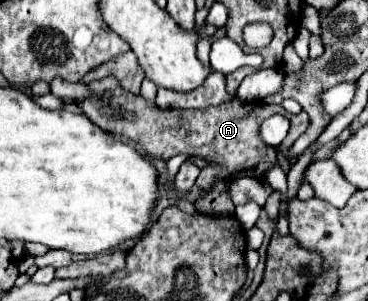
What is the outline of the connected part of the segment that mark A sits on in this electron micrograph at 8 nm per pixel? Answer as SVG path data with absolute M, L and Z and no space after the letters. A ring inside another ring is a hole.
M99 79L91 81L89 89L93 93L111 93L111 99L107 103L101 103L99 99L83 99L77 101L77 105L83 109L83 113L103 131L125 137L133 141L141 151L155 159L171 159L175 155L199 155L207 161L207 165L201 169L199 177L199 189L209 191L213 183L221 179L237 179L237 177L267 177L267 173L279 165L279 153L283 157L289 157L291 145L297 137L301 137L309 129L309 115L301 111L299 115L291 115L283 109L283 105L265 105L265 103L243 103L241 99L233 99L227 103L221 103L217 107L207 109L169 109L163 111L155 107L153 103L147 103L143 97L127 95L127 91L119 91L119 83L115 79ZM281 113L291 121L291 129L285 137L285 141L279 147L267 147L261 143L257 129L259 123L269 117Z

